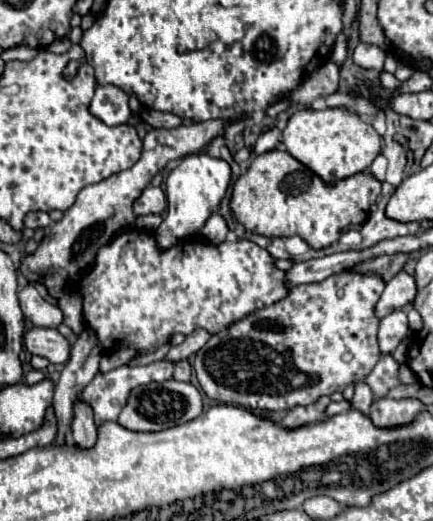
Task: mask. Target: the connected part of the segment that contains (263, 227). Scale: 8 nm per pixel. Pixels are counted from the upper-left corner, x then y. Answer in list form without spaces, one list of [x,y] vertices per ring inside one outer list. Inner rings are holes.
[[[273,149],[263,155],[257,155],[249,171],[235,181],[229,207],[235,219],[255,235],[271,239],[299,235],[309,247],[325,249],[335,243],[345,231],[349,231],[349,227],[355,229],[367,219],[369,209],[377,201],[379,193],[381,183],[367,173],[357,173],[327,185],[287,151]],[[297,171],[309,175],[309,183],[305,187],[285,181]]]

